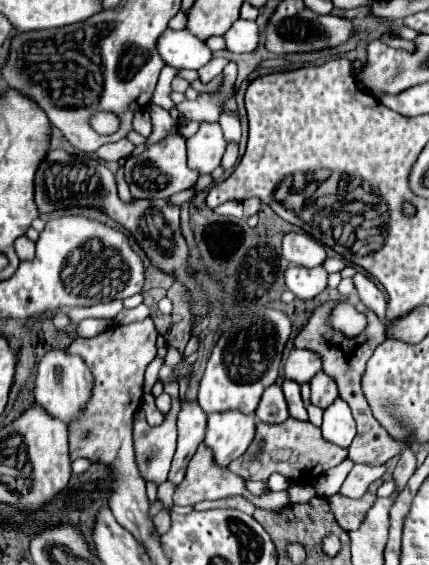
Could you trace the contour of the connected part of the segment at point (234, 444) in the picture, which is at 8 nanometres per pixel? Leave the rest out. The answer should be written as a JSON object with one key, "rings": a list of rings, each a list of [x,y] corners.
{"rings":[[[220,412],[208,416],[204,446],[212,452],[214,464],[226,468],[232,460],[244,454],[254,438],[256,414]]]}

